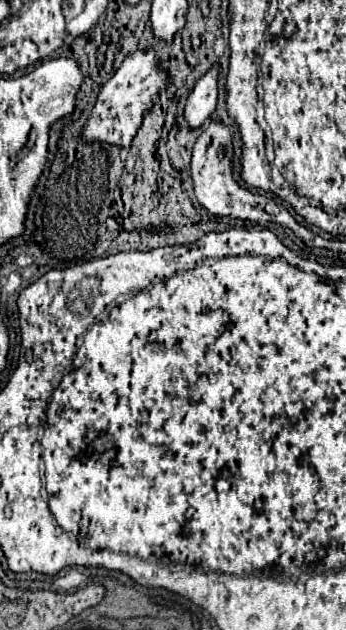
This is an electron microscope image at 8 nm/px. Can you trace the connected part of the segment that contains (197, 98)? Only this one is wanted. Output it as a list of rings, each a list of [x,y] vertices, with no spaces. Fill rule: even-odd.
[[[213,67],[189,93],[185,105],[185,123],[189,129],[201,129],[201,125],[213,115],[217,105],[217,73],[219,67]]]

